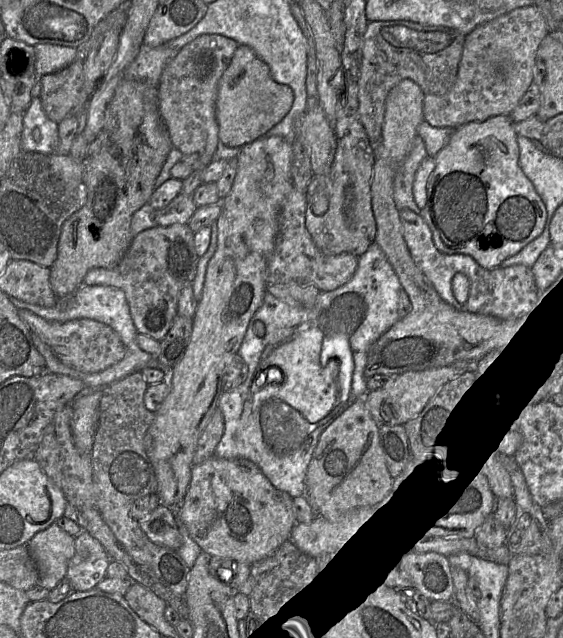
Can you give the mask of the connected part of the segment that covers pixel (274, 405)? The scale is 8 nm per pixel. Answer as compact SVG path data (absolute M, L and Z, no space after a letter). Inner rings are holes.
M376 242L371 244L369 248L358 257L358 266L352 278L335 290L320 292L314 305L310 308L304 308L298 304L286 303L271 294L267 287L263 303L252 317L245 337L237 351L237 354L242 357L248 365L248 377L239 387L230 391L224 391L218 401L218 409L222 412L224 417L224 433L216 446L213 456L224 459L248 459L262 470L274 487L287 492L292 498L303 496L306 491L308 466L313 457L320 435L358 398L365 398L366 394L369 392L367 388L367 379L364 376L364 369L367 363L367 352L370 346L400 319L397 311L400 290L402 290L402 287L399 278L386 255Z

